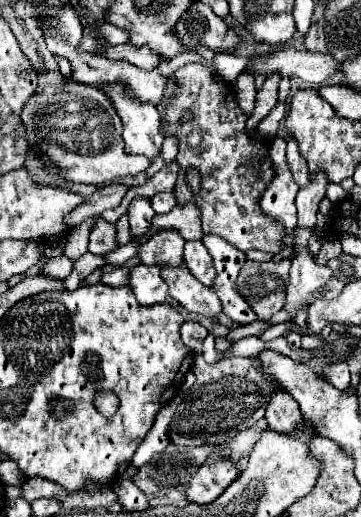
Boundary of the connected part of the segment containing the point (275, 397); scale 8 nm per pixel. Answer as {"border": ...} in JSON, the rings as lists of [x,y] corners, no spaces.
{"border":[[[275,387],[269,393],[265,419],[271,429],[281,431],[281,433],[291,433],[293,427],[301,421],[301,417],[303,415],[299,411],[299,405],[297,401],[293,401],[293,397],[289,397],[289,393],[285,393],[279,387]]]}

